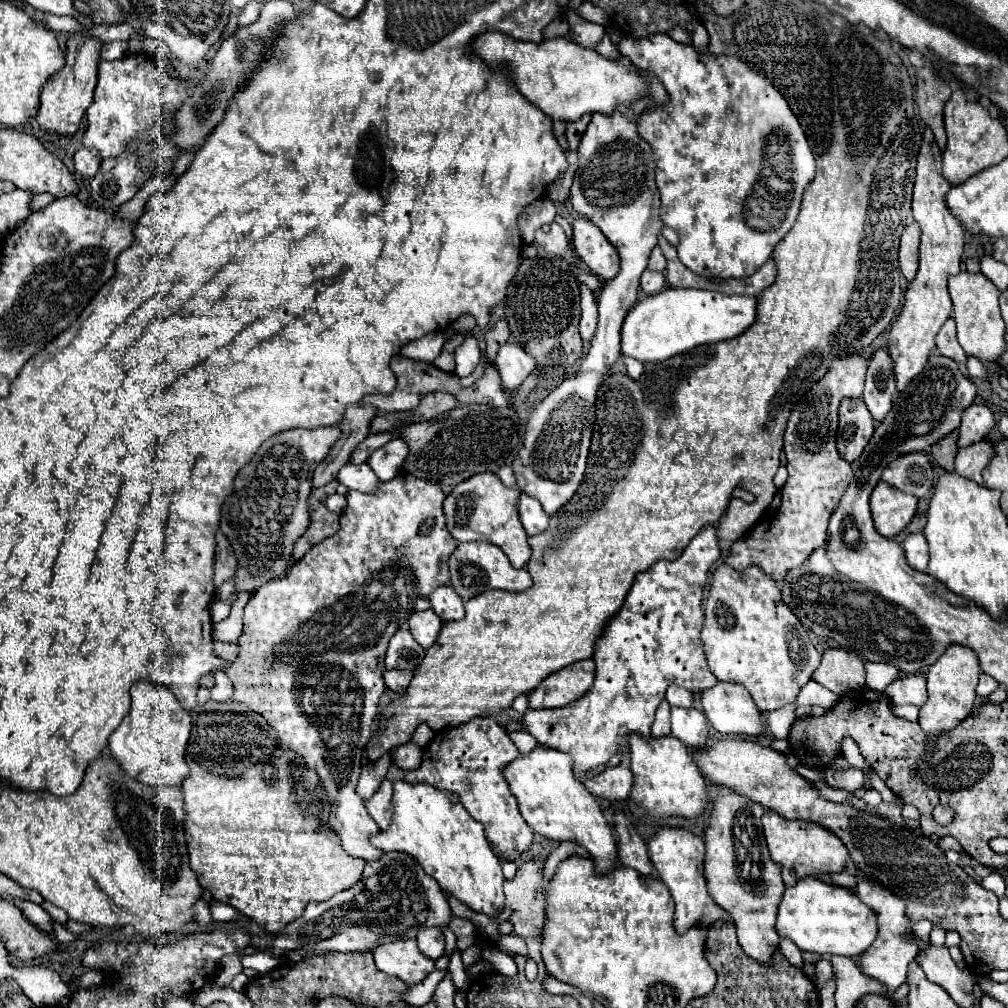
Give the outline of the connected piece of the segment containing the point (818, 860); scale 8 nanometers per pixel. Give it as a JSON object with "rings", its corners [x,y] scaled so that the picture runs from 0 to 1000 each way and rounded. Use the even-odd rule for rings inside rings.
{"rings":[[[761,804],[757,808],[757,827],[763,839],[765,851],[777,861],[779,879],[789,879],[799,869],[830,867],[840,861],[842,845],[840,841],[836,841],[836,835],[824,829],[818,821],[813,821],[811,817],[805,817],[801,813],[781,813],[781,812],[775,812],[771,806]]]}

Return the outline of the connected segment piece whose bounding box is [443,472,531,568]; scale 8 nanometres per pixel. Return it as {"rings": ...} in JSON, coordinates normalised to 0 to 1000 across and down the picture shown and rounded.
{"rings":[[[471,470],[465,476],[453,480],[447,490],[441,494],[439,506],[443,514],[443,526],[453,538],[469,538],[479,536],[495,542],[509,563],[519,563],[525,558],[527,544],[523,538],[523,530],[515,520],[515,510],[511,508],[511,496],[515,496],[515,486],[503,484],[491,470]]]}

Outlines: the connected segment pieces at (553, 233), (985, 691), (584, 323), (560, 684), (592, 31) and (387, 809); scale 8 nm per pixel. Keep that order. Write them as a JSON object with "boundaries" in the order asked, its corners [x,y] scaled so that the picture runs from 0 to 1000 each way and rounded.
{"boundaries":[[[[549,220],[547,228],[543,232],[539,228],[531,230],[531,242],[537,244],[537,246],[541,246],[545,252],[557,254],[563,248],[563,234],[561,234],[559,226],[553,220]]],[[[973,669],[973,671],[971,671],[971,679],[969,679],[969,688],[975,690],[975,692],[979,692],[989,681],[991,681],[991,679],[989,679],[987,673],[983,673],[983,671],[979,671],[979,669]]],[[[576,282],[576,335],[580,339],[586,337],[586,333],[590,331],[590,321],[592,321],[592,298],[588,294],[588,290]]],[[[576,655],[564,659],[559,665],[543,671],[535,679],[535,683],[523,690],[525,702],[537,704],[537,702],[555,702],[566,698],[586,683],[588,671],[590,671],[588,655]]],[[[564,10],[563,20],[568,28],[568,40],[574,42],[574,46],[578,46],[578,48],[590,48],[594,44],[594,40],[598,38],[598,34],[600,34],[598,26],[582,22],[578,18],[572,18],[570,10]]],[[[380,774],[372,790],[368,794],[362,794],[362,802],[368,808],[368,812],[376,817],[376,821],[382,823],[388,817],[390,808],[390,776]]]]}

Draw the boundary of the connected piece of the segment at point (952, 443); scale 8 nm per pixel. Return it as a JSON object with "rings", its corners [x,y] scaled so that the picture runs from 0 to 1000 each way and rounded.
{"rings":[[[945,427],[943,431],[939,431],[936,437],[930,437],[926,442],[924,442],[924,452],[928,454],[928,458],[939,466],[939,468],[945,468],[945,456],[947,456],[947,450],[949,450],[949,429]]]}

